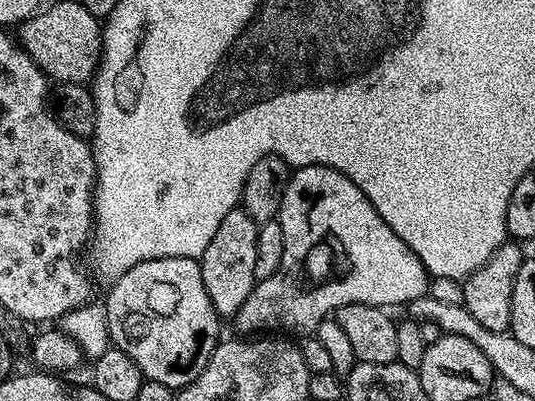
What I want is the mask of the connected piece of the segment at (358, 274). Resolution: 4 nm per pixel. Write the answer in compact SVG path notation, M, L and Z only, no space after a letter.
M313 164L312 166L293 169L288 186L282 195L282 205L276 218L284 230L284 258L274 276L255 283L252 294L248 294L244 306L240 306L238 315L233 317L232 324L235 324L242 331L239 333L254 334L257 333L254 332L257 328L271 328L274 331L271 333L274 334L293 334L298 338L306 338L317 333L320 322L327 319L331 314L337 313L340 306L367 304L368 306L394 310L397 304L409 306L414 300L427 295L429 288L426 287L432 283L432 280L426 267L420 262L420 258L416 258L416 254L412 254L412 250L408 250L408 246L404 246L404 242L398 237L396 230L392 230L392 226L388 226L388 222L384 222L384 218L380 218L380 214L376 214L376 206L372 206L372 202L362 193L360 186L356 186L356 182L352 182L342 172L337 172L336 169L323 164Z

